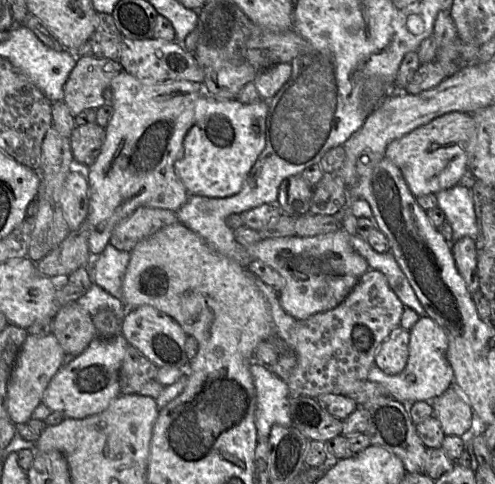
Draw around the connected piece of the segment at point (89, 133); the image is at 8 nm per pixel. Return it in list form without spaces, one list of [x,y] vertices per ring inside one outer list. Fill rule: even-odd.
[[[97,124],[76,126],[70,137],[75,165],[92,165],[101,152],[105,137],[105,128]]]

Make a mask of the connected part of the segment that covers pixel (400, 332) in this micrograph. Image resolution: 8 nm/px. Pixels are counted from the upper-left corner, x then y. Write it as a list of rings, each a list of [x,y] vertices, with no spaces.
[[[399,326],[379,346],[375,364],[388,375],[401,373],[408,361],[409,340],[410,330]]]

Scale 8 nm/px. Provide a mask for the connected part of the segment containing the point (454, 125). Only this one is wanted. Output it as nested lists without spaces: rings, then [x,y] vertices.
[[[449,112],[391,141],[386,148],[385,157],[400,169],[415,197],[436,194],[459,183],[467,169],[475,134],[476,126],[472,114]]]

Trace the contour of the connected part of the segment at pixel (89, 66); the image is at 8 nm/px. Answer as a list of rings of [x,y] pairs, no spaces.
[[[90,55],[79,56],[64,85],[63,102],[73,116],[106,104],[104,91],[123,70],[119,61]]]

